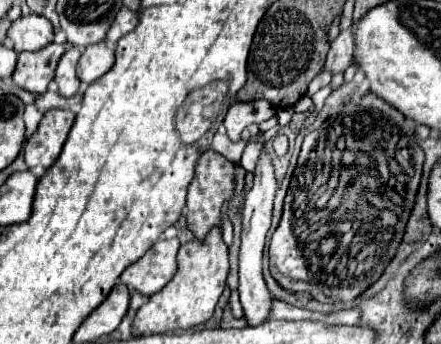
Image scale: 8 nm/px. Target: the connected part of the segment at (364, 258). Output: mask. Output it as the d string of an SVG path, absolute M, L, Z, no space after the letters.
M367 92L361 96L359 102L349 102L345 104L337 116L329 118L327 122L323 122L317 130L309 132L301 144L301 154L299 154L299 162L297 168L293 170L291 176L291 184L283 202L283 214L279 220L279 226L275 228L273 236L271 236L271 244L269 244L269 272L271 276L277 280L279 286L283 288L291 288L293 282L305 282L311 284L315 288L319 288L329 300L333 302L353 302L357 296L361 296L371 284L375 284L381 274L385 272L385 268L389 266L389 262L393 260L393 256L397 254L397 248L403 240L405 234L405 226L407 220L411 216L411 210L415 206L415 196L421 184L421 176L423 176L423 162L425 162L425 152L417 142L417 134L415 134L415 122L407 120L397 108L393 108L391 104L387 104L385 100L381 100L379 96L375 96L373 92Z

